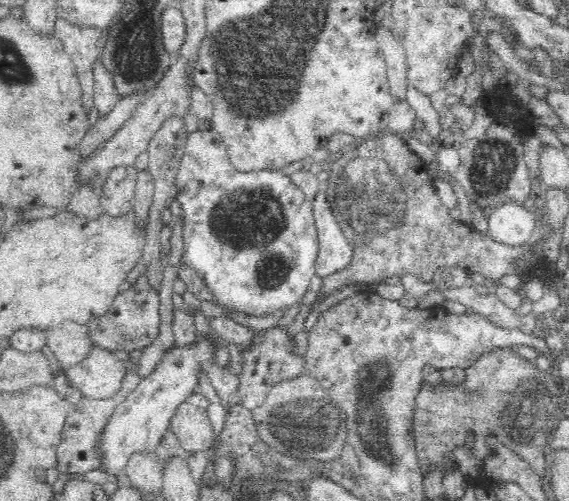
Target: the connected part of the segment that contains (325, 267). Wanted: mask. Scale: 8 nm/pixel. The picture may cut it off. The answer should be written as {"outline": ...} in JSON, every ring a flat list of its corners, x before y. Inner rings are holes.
{"outline":[[324,186,318,189,311,201,311,211,318,240,315,270,317,274,326,276,349,264,352,247,328,205]]}

